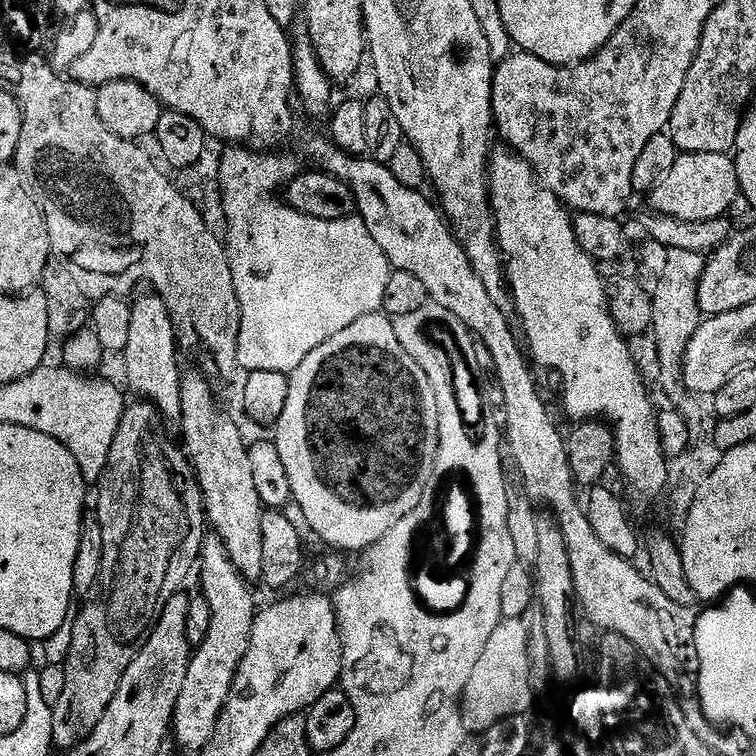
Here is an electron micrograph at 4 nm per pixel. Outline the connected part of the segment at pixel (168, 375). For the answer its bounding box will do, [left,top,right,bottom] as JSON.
[122,294,182,422]

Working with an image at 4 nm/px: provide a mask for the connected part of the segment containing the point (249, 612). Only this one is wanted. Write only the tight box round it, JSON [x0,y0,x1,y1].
[174,534,258,754]

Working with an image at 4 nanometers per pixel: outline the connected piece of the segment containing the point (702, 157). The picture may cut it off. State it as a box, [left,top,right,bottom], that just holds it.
[650,152,741,222]

